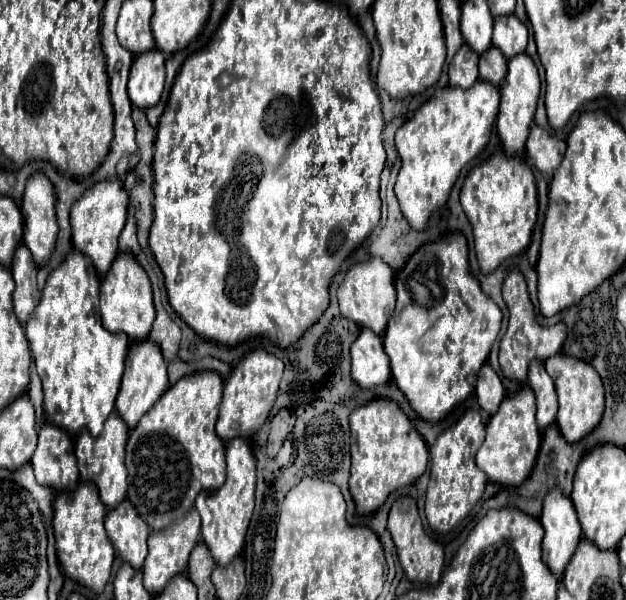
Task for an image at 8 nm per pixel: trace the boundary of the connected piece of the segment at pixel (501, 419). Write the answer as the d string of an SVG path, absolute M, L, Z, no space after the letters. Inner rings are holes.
M523 387L519 393L507 395L501 401L497 413L491 417L487 425L487 437L477 451L477 465L495 483L521 485L521 481L525 481L525 477L531 473L539 443L541 433L535 423L535 395L531 387Z

